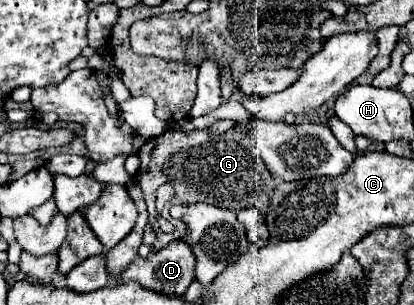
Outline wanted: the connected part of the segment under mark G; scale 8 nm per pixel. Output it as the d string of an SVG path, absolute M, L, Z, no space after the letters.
M232 128L220 136L210 136L204 130L180 132L166 130L162 136L148 140L140 150L140 168L136 172L136 182L142 188L150 224L156 228L154 200L160 184L170 182L176 190L176 202L192 204L192 202L208 202L220 208L242 210L248 206L262 208L268 204L270 194L274 190L274 180L266 170L258 150L248 138L246 130Z

